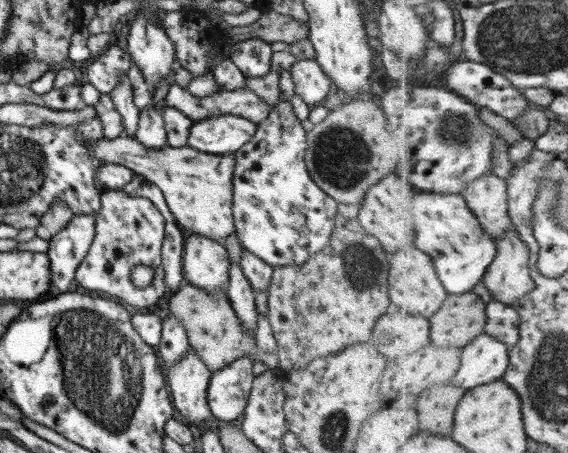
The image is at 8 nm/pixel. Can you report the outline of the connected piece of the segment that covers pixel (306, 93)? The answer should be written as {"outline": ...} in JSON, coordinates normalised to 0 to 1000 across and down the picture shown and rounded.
{"outline":[[[551,130],[519,132],[507,152],[518,188],[518,205],[540,232],[565,223],[586,196],[583,174],[565,157]]]}

